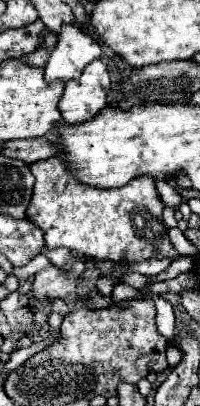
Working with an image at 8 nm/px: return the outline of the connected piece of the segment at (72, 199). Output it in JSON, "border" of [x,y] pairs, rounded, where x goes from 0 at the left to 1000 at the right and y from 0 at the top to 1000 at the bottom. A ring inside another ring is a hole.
{"border":[[[290,387],[150,406],[180,436],[170,475],[130,534],[220,569],[240,613],[340,608],[420,633],[600,643],[720,643],[880,633],[890,618],[840,589],[840,559],[810,544],[810,495],[760,436],[690,436],[590,466],[480,466],[400,451]]]}

